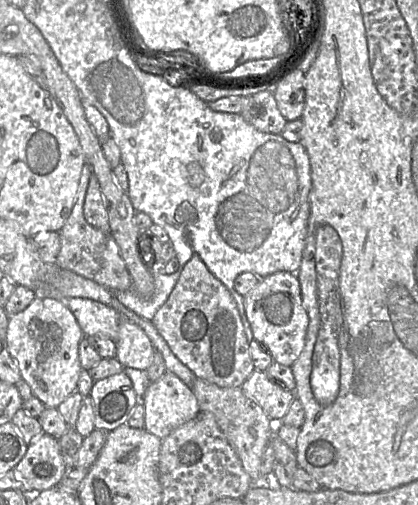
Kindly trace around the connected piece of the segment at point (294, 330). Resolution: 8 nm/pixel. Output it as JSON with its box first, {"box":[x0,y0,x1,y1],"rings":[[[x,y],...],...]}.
{"box":[243,271,309,366],"rings":[[[280,271],[261,278],[243,298],[254,339],[268,350],[274,362],[291,366],[304,348],[309,324],[296,274]]]}

